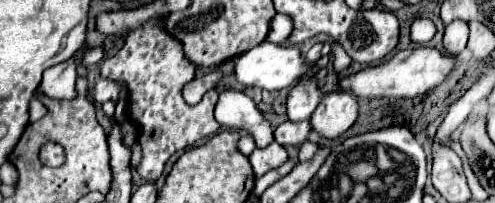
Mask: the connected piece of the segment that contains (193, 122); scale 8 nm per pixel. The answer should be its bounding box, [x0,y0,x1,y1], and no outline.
[102,18,220,182]

